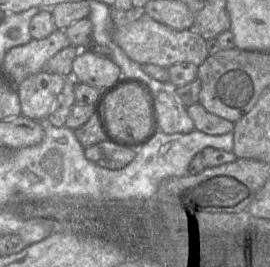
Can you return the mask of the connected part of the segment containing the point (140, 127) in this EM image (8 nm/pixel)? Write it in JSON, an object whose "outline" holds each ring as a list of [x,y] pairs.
{"outline":[[[126,84],[105,99],[102,116],[110,133],[125,141],[136,141],[149,131],[149,107],[145,93],[134,84]]]}

